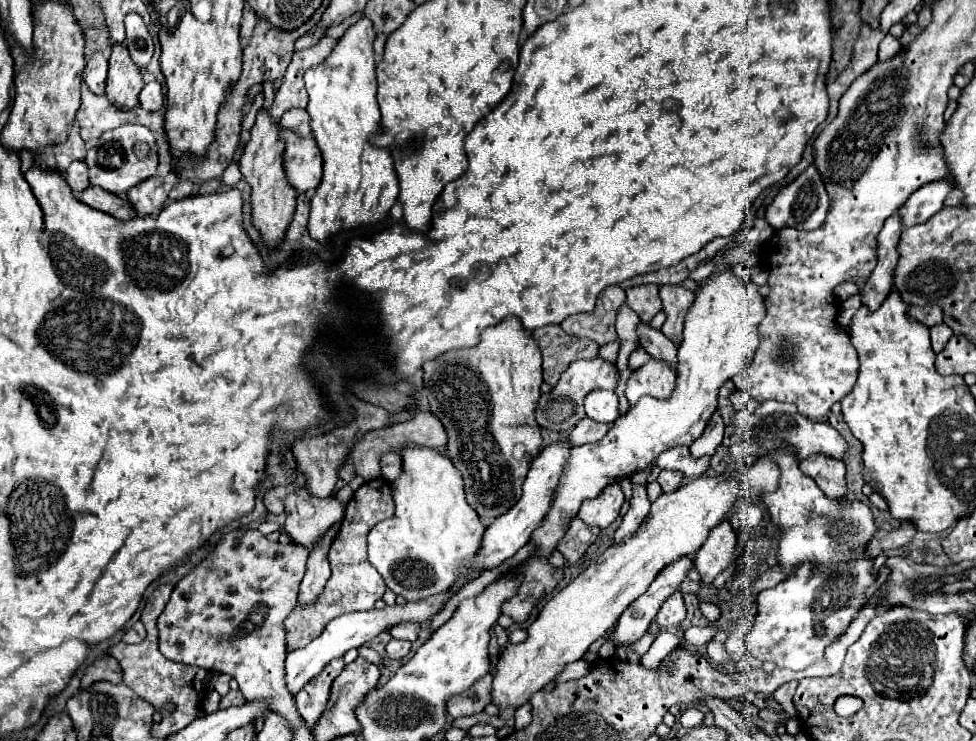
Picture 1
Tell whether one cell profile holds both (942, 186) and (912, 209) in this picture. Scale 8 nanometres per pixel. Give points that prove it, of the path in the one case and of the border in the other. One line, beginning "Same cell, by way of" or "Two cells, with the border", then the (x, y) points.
Same cell, by way of (912, 205)

